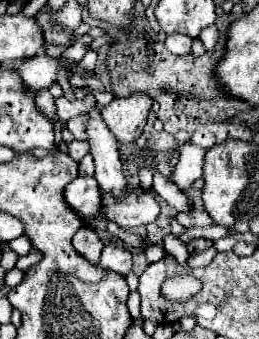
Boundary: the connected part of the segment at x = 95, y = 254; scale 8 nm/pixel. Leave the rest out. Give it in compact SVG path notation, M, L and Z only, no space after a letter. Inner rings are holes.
M83 226L73 236L73 248L75 248L77 254L87 258L91 264L97 264L99 256L101 256L101 250L103 250L103 242L99 240L99 236L93 228Z

